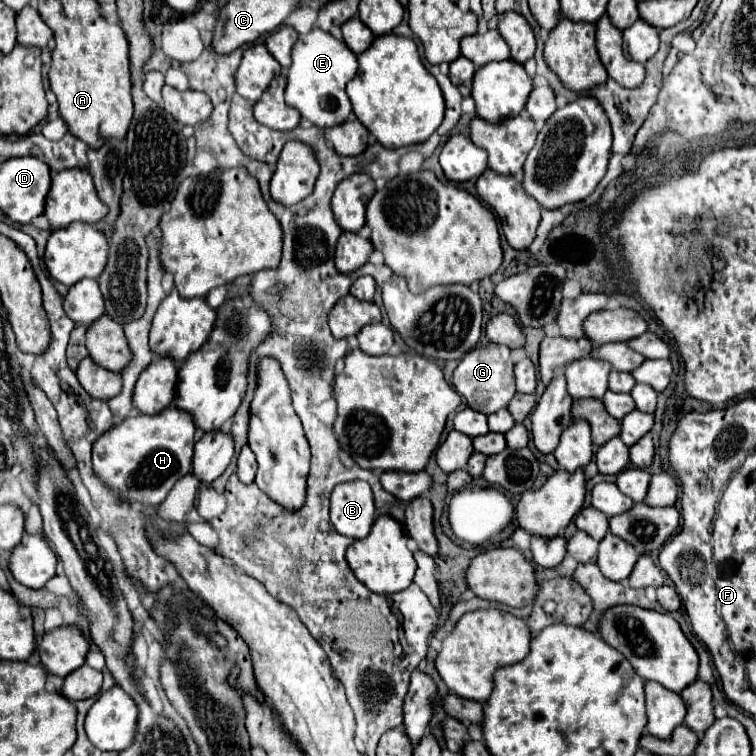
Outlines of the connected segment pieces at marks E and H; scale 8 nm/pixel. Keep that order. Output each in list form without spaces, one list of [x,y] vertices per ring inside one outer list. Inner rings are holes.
[[[313,28],[307,34],[299,34],[293,46],[293,64],[289,68],[289,82],[285,90],[285,102],[297,108],[305,120],[319,128],[331,128],[343,124],[351,116],[351,102],[345,94],[347,82],[357,76],[357,56],[345,46],[343,40],[333,38],[329,32]]]
[[[169,406],[159,414],[133,414],[113,426],[93,444],[93,470],[127,504],[131,500],[159,506],[173,484],[191,472],[195,424],[187,410]]]

